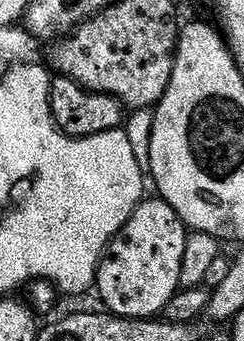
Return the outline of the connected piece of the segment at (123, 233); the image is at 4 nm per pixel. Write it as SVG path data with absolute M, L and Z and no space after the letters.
M155 195L154 198L144 199L136 207L136 211L128 219L128 223L122 228L117 235L114 236L113 241L108 246L108 252L103 256L101 265L98 266L98 277L96 284L96 293L102 296L102 301L109 312L115 313L116 316L137 318L137 319L154 319L159 315L165 314L166 304L174 297L182 285L182 260L184 259L184 247L186 246L186 238L188 236L188 230L182 223L181 217L179 217L176 210L170 206L161 196Z

